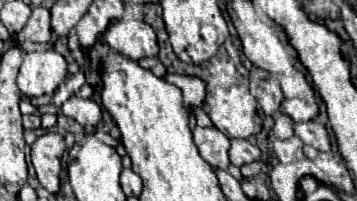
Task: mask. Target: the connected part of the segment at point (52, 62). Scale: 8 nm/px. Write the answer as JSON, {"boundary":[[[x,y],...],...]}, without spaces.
{"boundary":[[[33,51],[23,57],[17,87],[27,97],[53,95],[67,77],[67,61],[57,51]]]}

